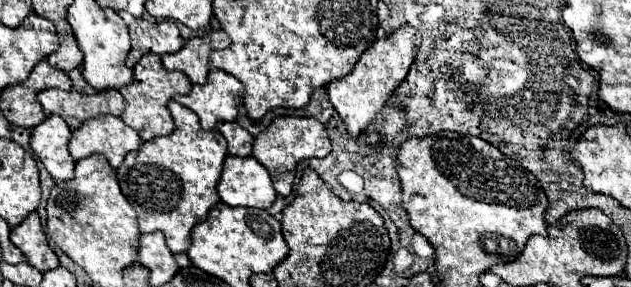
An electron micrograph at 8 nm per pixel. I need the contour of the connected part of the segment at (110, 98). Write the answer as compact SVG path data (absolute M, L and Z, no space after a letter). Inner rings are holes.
M41 90L37 94L37 100L47 114L59 114L69 124L69 128L77 128L81 122L97 118L101 114L119 116L125 108L125 98L119 90L105 90L91 96L77 90Z

